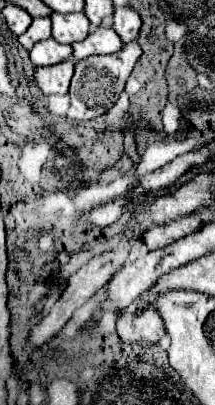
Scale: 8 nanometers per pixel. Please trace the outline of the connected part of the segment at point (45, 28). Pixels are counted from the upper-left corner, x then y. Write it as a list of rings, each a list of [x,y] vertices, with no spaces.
[[[34,18],[32,24],[30,24],[30,28],[22,36],[18,36],[18,42],[26,50],[30,50],[36,42],[40,42],[44,38],[50,38],[50,34],[52,34],[50,32],[50,18]]]

